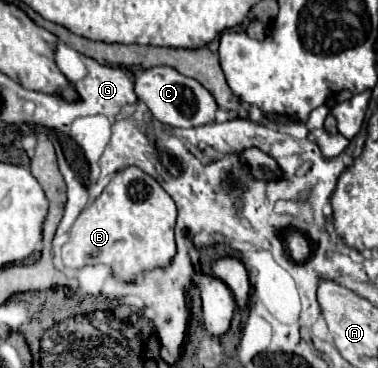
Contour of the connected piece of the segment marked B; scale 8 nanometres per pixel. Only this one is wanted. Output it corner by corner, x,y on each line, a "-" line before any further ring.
126,166
116,172
116,176
108,182
102,194
80,212
70,230
70,240
62,246
62,262
72,268
80,268
86,264
108,264
112,266
118,278
134,280
134,276
140,274
142,270
166,266
170,262
176,250
174,222
176,222
176,204
166,194
166,190
140,168

